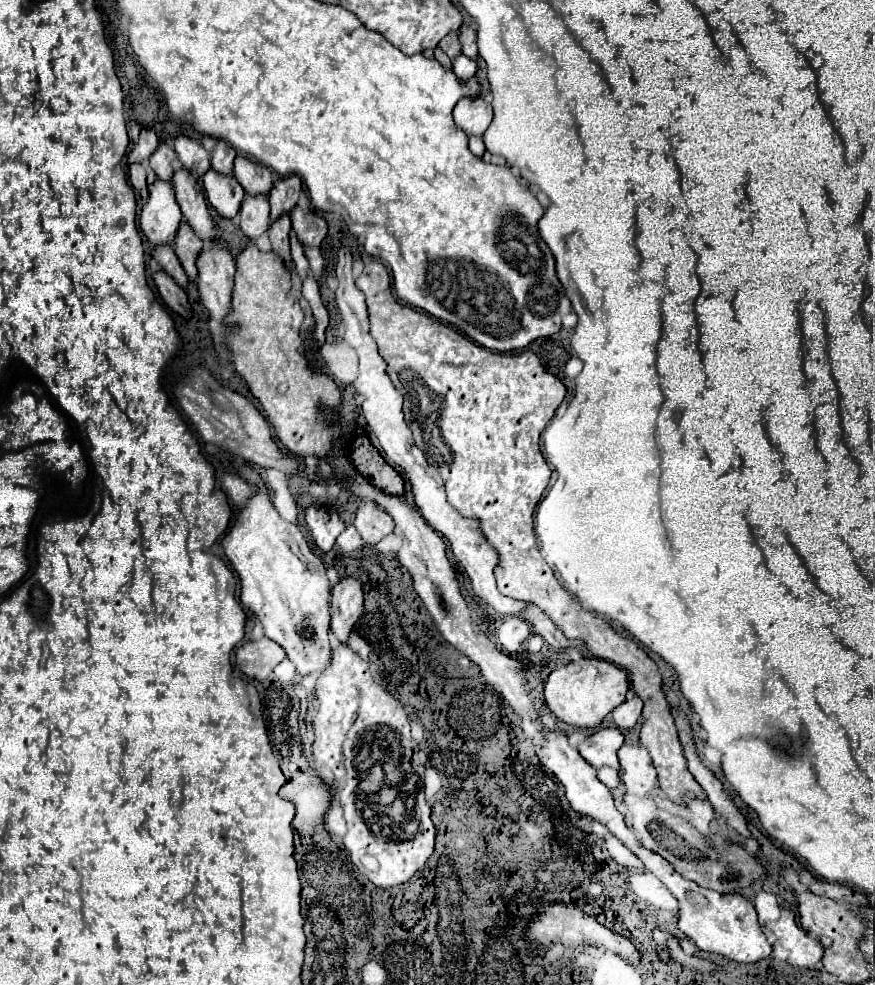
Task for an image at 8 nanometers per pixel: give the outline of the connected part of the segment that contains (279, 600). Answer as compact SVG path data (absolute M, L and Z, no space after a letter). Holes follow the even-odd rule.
M235 460L231 466L243 480L247 480L249 484L253 484L257 488L257 492L247 500L247 504L239 512L235 524L229 528L229 532L221 540L223 552L229 558L231 566L235 568L235 572L239 574L239 580L241 580L239 600L241 600L243 608L251 610L259 618L265 636L273 642L277 642L289 654L287 658L295 662L295 666L301 674L311 674L315 670L323 672L331 660L331 644L329 644L329 590L331 590L331 584L325 576L325 564L311 552L299 526L283 520L279 516L279 512L275 510L275 506L269 500L269 492L265 488L261 476L243 460ZM275 608L289 608L289 612L285 614Z

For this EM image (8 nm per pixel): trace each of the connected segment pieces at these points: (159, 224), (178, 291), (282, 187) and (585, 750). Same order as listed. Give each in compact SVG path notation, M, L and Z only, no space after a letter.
M163 180L149 184L149 198L141 208L139 226L147 236L151 246L169 244L175 238L175 232L181 222L181 210L175 200L173 186Z
M163 270L155 272L155 274L153 274L153 280L155 280L155 286L157 286L157 290L159 290L159 296L165 300L165 304L167 304L173 312L189 318L189 316L191 316L191 304L189 304L189 300L187 300L185 290L183 290L167 272L163 272Z
M291 174L291 178L273 182L273 188L269 190L271 218L279 218L283 212L291 212L293 206L297 204L299 194L301 194L301 180L295 174Z
M603 728L581 740L577 750L591 766L595 768L611 766L617 770L619 768L617 750L621 748L621 744L623 744L623 734L617 728Z

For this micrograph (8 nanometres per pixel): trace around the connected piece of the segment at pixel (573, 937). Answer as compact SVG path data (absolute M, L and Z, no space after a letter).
M563 904L545 906L539 916L533 916L533 918L531 918L531 922L529 922L529 926L525 928L525 932L527 932L527 938L533 940L541 950L549 950L551 944L573 946L573 944L581 944L581 942L585 942L585 940L593 940L593 942L603 944L603 946L611 948L613 952L621 954L621 956L623 956L627 962L631 962L631 964L637 964L637 962L639 962L639 952L635 950L635 946L633 946L627 938L623 938L623 936L619 936L619 934L607 930L607 928L601 926L595 918L583 914L581 910L577 910L577 908L573 908L573 906L571 906L571 908L569 908L569 906L563 906Z

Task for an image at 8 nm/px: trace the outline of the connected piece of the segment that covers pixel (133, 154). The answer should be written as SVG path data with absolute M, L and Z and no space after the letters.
M141 130L139 142L133 144L133 148L127 154L127 162L143 162L143 160L147 160L155 152L157 144L159 144L159 138L155 136L153 130Z

